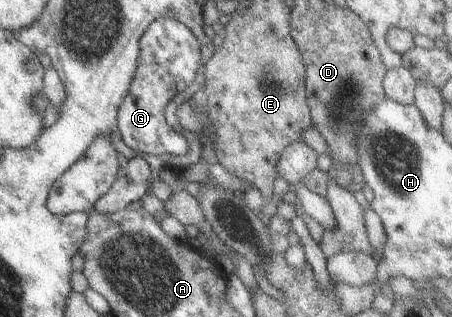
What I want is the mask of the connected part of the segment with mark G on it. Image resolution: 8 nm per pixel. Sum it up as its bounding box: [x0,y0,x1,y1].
[115,18,199,155]

